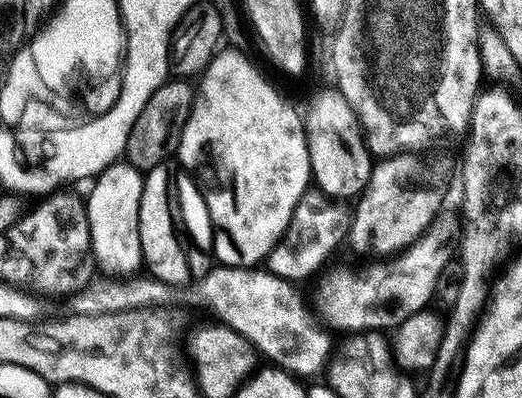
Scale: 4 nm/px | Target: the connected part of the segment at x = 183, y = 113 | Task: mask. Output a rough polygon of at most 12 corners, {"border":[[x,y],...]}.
{"border":[[160,85],[128,133],[125,162],[143,173],[180,145],[196,87]]}

